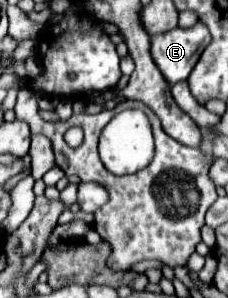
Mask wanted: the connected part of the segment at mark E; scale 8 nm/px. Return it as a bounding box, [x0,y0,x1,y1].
[152,22,210,84]

